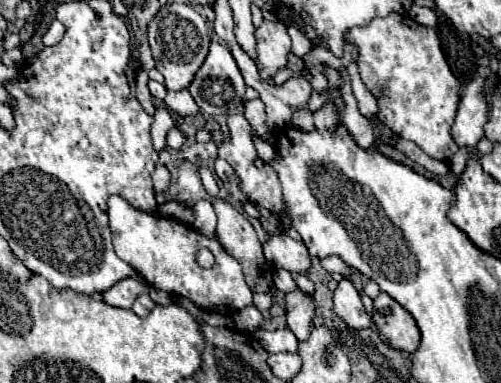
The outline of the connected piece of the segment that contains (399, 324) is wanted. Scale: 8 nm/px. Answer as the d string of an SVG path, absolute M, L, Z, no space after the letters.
M385 292L373 300L373 322L377 324L377 332L393 350L403 350L409 354L417 350L421 334L415 320Z

